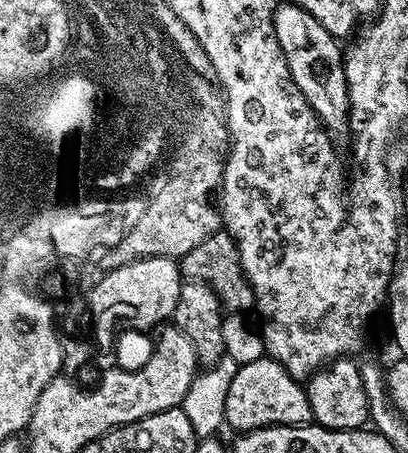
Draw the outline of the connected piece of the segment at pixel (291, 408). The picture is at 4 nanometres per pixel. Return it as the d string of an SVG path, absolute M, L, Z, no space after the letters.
M269 358L238 365L228 387L224 410L225 423L231 424L238 434L251 432L254 428L271 428L274 424L309 424L312 420L305 387L291 378L284 366Z

